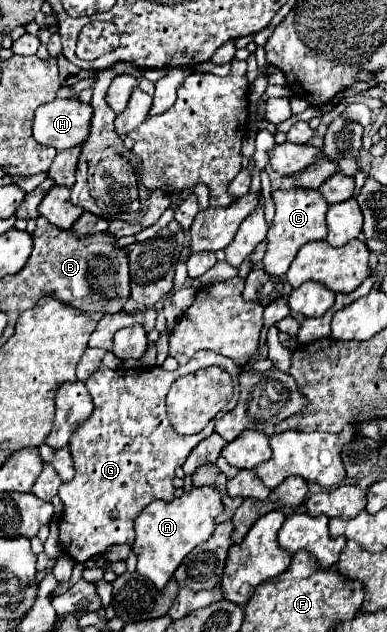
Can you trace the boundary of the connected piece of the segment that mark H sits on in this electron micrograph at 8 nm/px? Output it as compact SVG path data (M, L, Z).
M76 98L52 100L42 104L34 116L34 138L40 144L66 150L86 140L92 118L92 106Z

